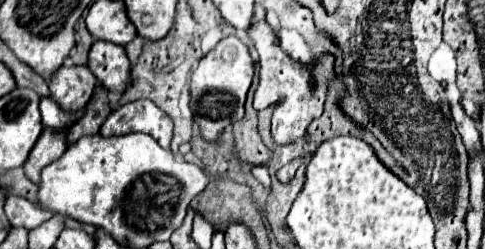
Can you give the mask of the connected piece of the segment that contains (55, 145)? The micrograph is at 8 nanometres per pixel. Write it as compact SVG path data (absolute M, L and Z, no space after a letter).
M52 129L42 131L42 137L36 141L34 149L30 151L30 157L26 159L24 165L24 173L32 183L40 181L40 169L50 165L52 161L56 161L58 157L62 157L62 153L68 147L68 131L70 129L62 129L58 133L54 133Z

